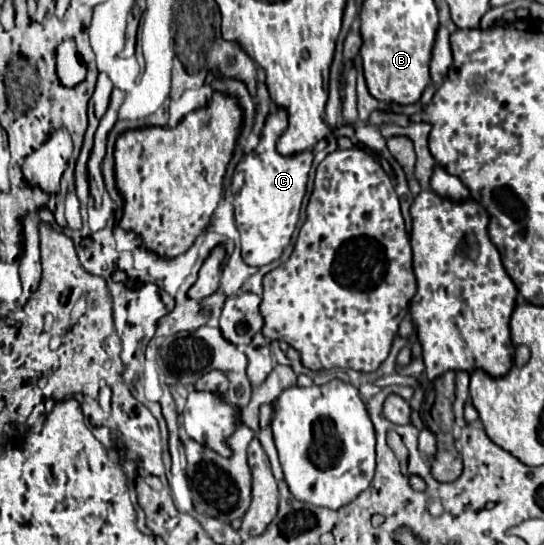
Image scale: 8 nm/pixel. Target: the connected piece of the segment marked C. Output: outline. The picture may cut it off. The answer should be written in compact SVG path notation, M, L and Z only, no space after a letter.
M274 107L266 117L258 145L236 165L232 177L234 217L242 239L242 259L252 267L262 267L280 259L284 247L290 243L290 237L296 229L300 205L306 193L312 153L304 151L284 157L276 151L278 133L284 131L286 125L286 109Z

